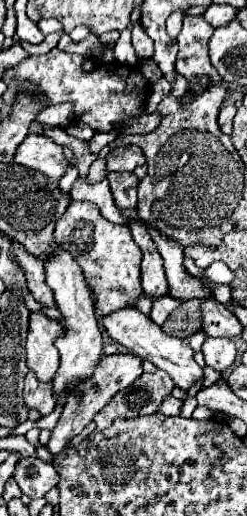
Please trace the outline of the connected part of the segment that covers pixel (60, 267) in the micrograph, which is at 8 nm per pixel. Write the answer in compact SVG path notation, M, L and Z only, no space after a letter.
M55 243L51 247L51 251L41 261L45 265L47 285L55 293L57 309L63 313L63 327L65 327L65 337L57 339L57 343L55 343L59 353L61 353L59 375L55 377L55 383L53 383L53 393L57 397L65 387L69 387L73 383L71 389L75 389L75 385L79 381L87 379L93 373L95 365L103 357L103 343L101 343L101 329L99 329L99 325L95 321L95 307L93 307L91 293L89 293L89 289L85 285L83 271L79 269L73 255L61 243Z

